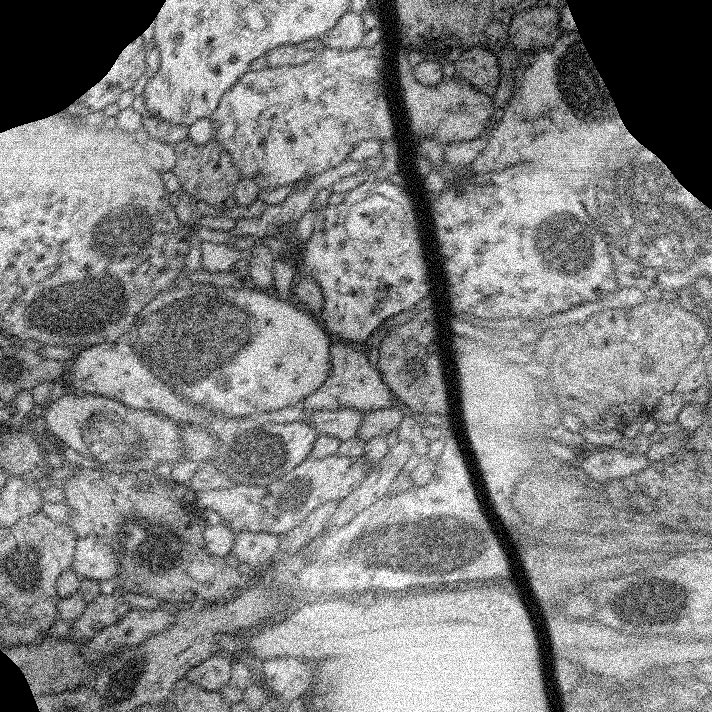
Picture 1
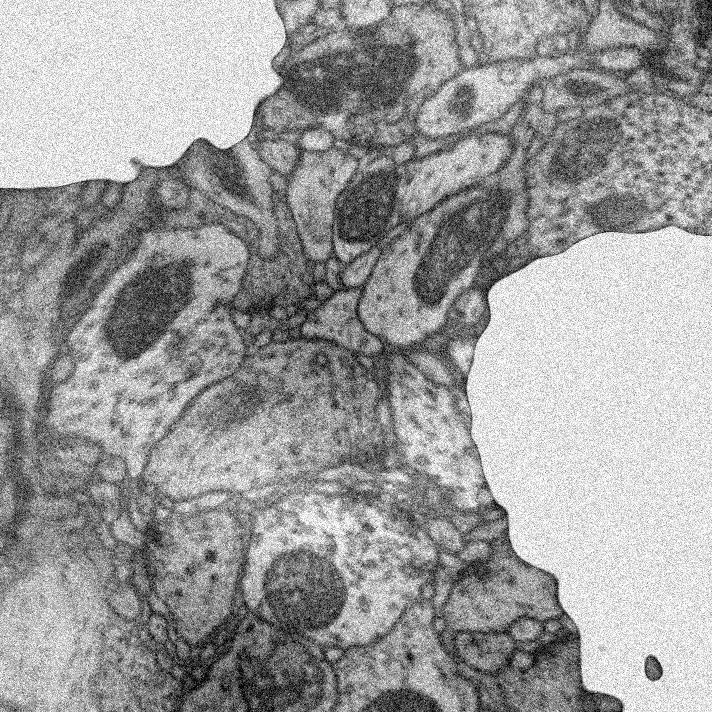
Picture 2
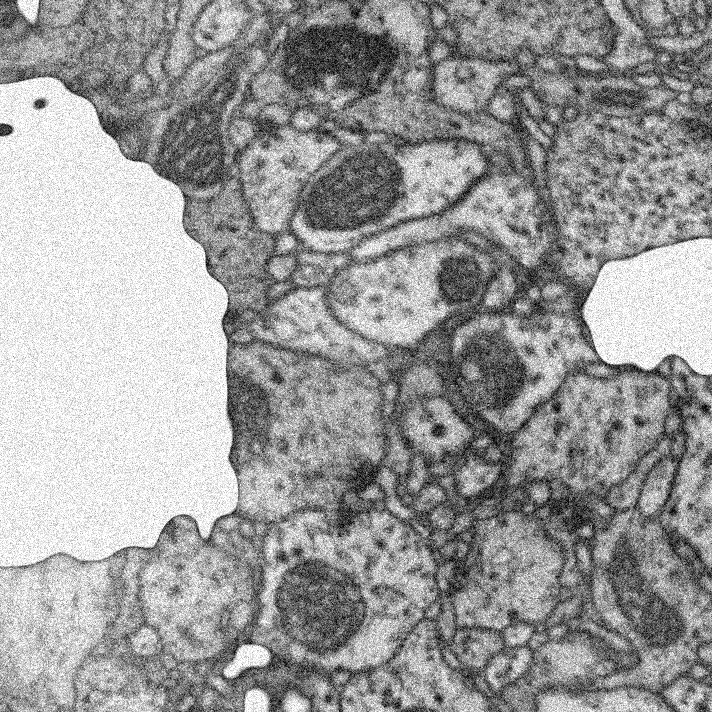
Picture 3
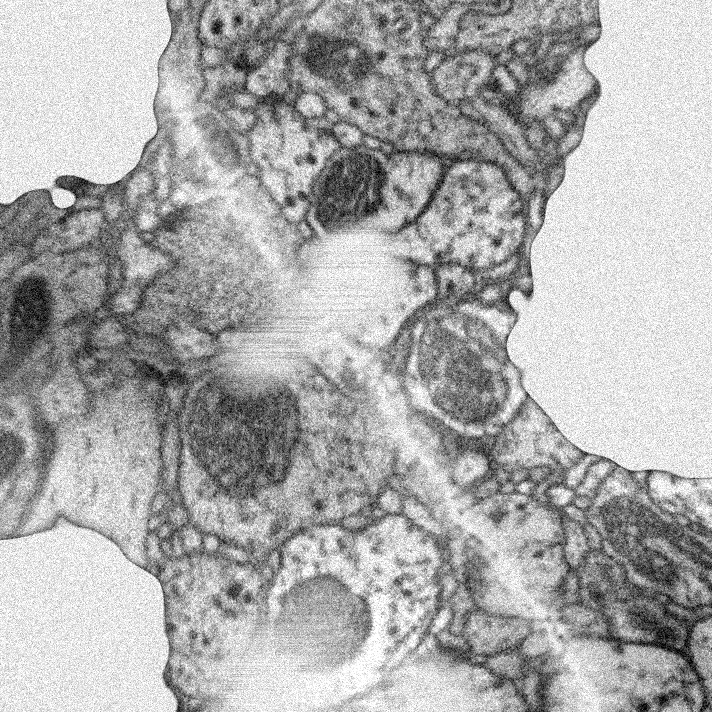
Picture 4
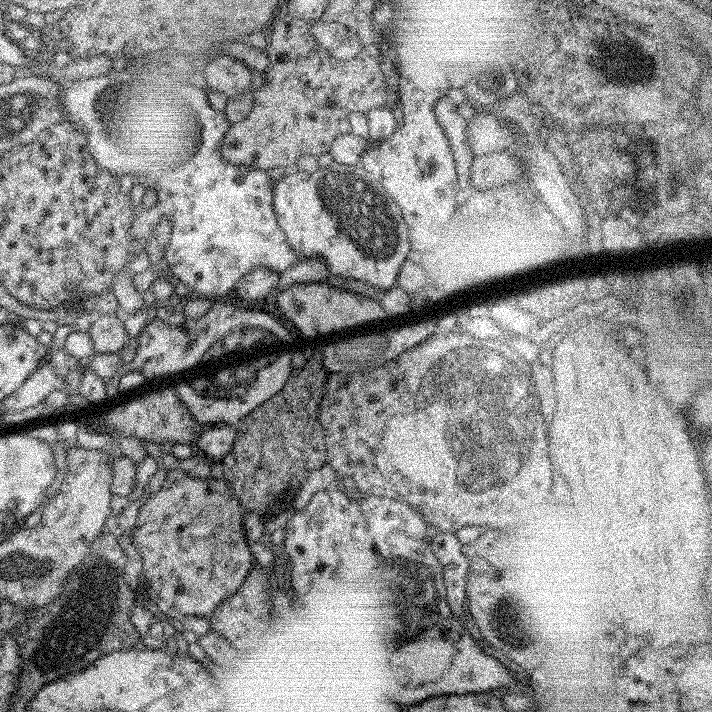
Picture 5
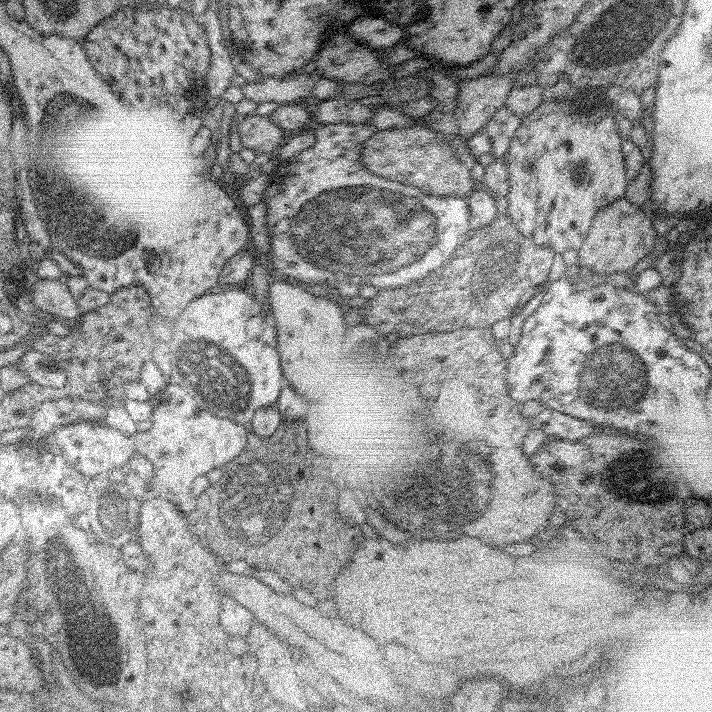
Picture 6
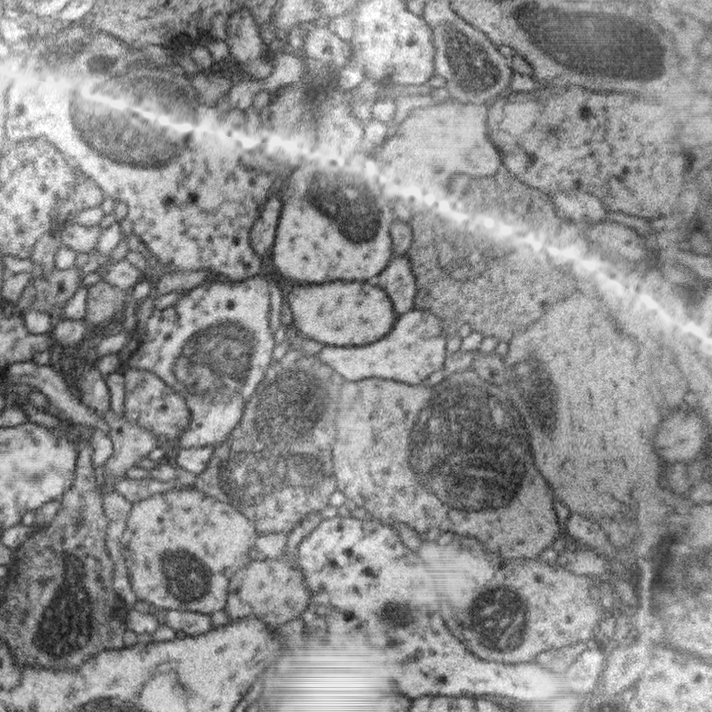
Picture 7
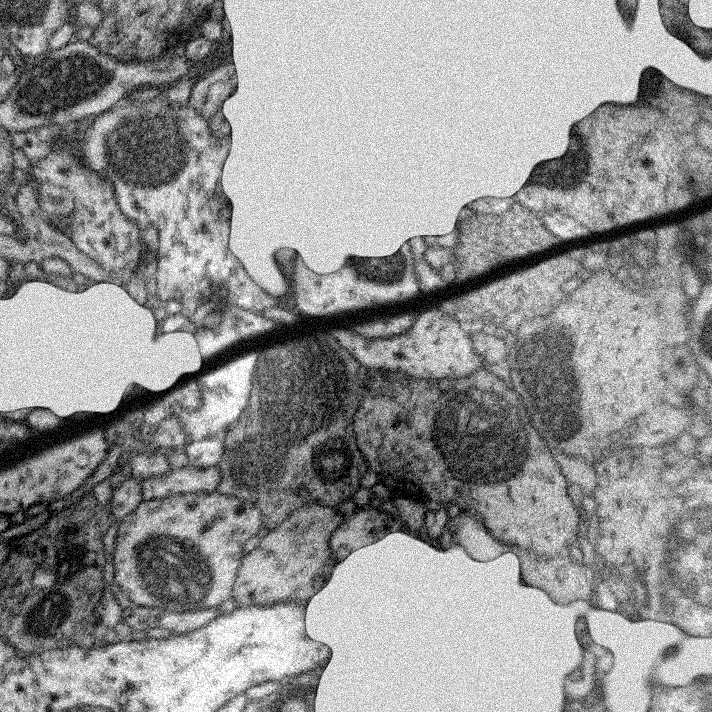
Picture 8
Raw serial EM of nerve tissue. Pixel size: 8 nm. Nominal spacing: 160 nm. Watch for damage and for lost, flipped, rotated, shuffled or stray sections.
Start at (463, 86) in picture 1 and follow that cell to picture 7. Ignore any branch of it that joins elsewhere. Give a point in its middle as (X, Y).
(181, 548)

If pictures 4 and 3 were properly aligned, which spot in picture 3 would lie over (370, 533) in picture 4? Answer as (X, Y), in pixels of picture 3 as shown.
(366, 523)

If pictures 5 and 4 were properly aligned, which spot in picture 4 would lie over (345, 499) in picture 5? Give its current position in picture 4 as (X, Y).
(371, 530)

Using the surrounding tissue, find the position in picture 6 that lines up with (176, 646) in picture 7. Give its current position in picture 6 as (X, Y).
(653, 143)

